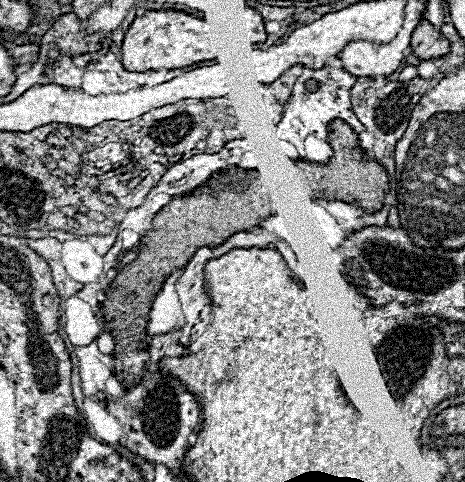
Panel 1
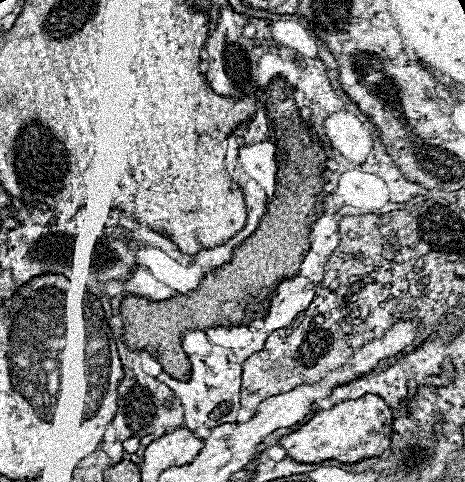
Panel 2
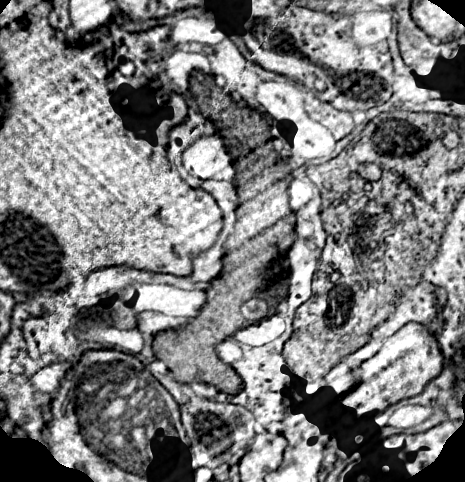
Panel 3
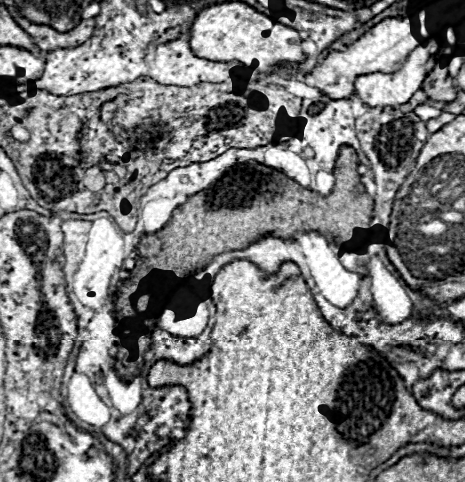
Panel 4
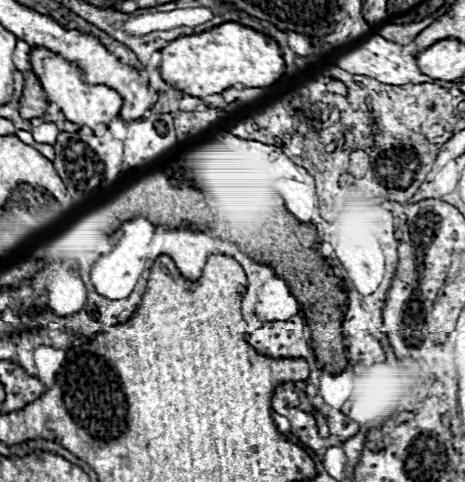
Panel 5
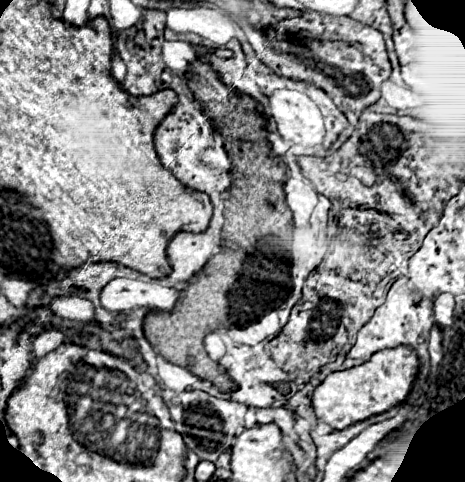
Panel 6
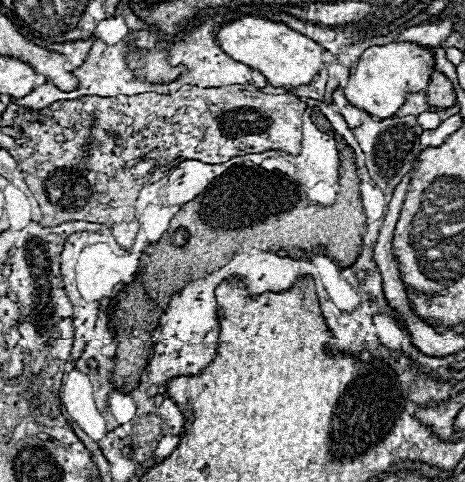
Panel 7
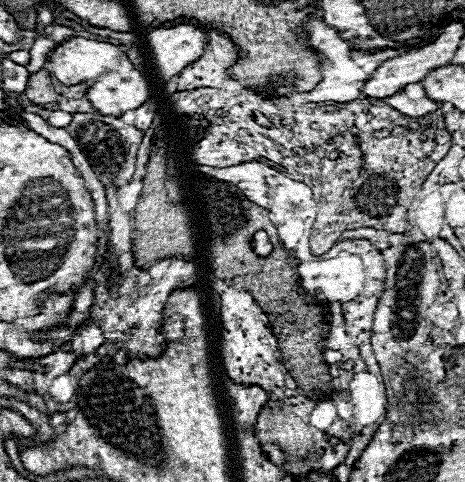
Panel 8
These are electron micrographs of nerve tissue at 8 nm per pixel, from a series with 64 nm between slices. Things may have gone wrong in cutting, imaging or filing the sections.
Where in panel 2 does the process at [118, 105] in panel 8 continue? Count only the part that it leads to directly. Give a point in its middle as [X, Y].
[178, 447]

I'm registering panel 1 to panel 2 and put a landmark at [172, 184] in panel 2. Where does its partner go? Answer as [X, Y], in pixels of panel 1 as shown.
[270, 325]

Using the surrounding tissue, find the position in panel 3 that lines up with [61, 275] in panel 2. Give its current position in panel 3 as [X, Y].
[100, 348]

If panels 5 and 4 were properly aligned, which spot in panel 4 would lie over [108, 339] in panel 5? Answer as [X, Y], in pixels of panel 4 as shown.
[350, 349]

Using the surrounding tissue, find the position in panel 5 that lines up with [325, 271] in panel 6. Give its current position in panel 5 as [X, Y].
[254, 127]

